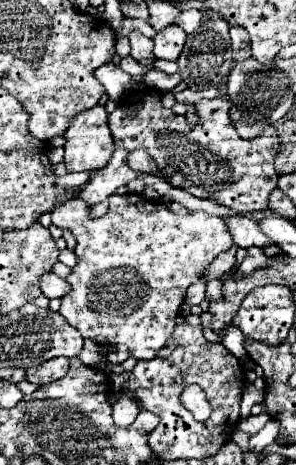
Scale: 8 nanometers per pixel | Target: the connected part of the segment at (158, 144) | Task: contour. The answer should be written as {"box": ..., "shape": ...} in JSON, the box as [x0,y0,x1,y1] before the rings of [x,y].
{"box":[110,90,278,214],"shape":[[[146,90],[146,94],[140,96],[140,102],[134,106],[134,110],[130,106],[118,106],[112,114],[110,114],[110,130],[114,136],[114,144],[118,148],[126,148],[128,152],[144,146],[148,150],[148,154],[156,160],[156,164],[166,170],[170,182],[178,188],[184,188],[186,192],[190,192],[196,198],[208,198],[214,200],[216,204],[234,208],[240,214],[246,212],[256,212],[256,210],[266,210],[268,206],[268,196],[270,192],[276,188],[278,182],[278,174],[274,170],[274,158],[278,154],[278,136],[276,136],[276,128],[274,126],[266,126],[264,134],[256,140],[242,140],[236,134],[236,128],[230,122],[230,101],[222,98],[202,99],[196,104],[198,106],[198,118],[200,124],[198,126],[190,126],[186,134],[178,134],[178,132],[164,132],[164,122],[174,122],[174,114],[170,110],[162,108],[160,102],[162,94],[154,94],[150,90]]]}

